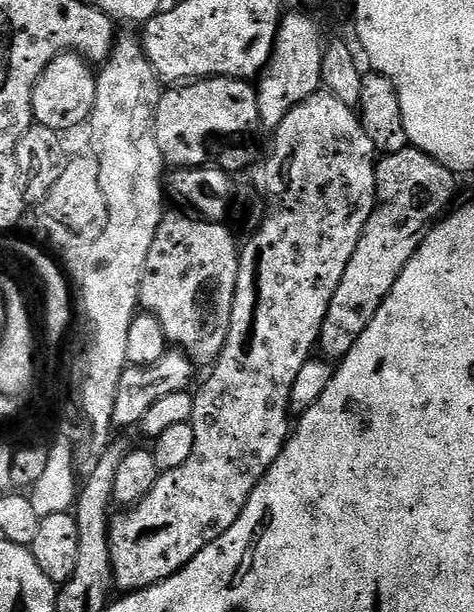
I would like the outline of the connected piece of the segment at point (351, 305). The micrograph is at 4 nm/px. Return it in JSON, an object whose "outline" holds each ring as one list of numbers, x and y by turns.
{"outline":[[408,147,396,153,386,154,375,167,375,210,371,212,369,223,365,223,365,231,357,243,357,251,353,251,353,259,349,259,349,267,345,267,345,275,341,283,337,283,337,291,329,303,329,311,319,336,318,348,323,349,322,356,327,359,342,359,350,353,353,343,361,339,365,327,377,315,381,303,393,291,401,271,413,259,419,245,437,222,452,208,451,200,455,197,456,174,437,163,435,157,423,153,420,149]]}

